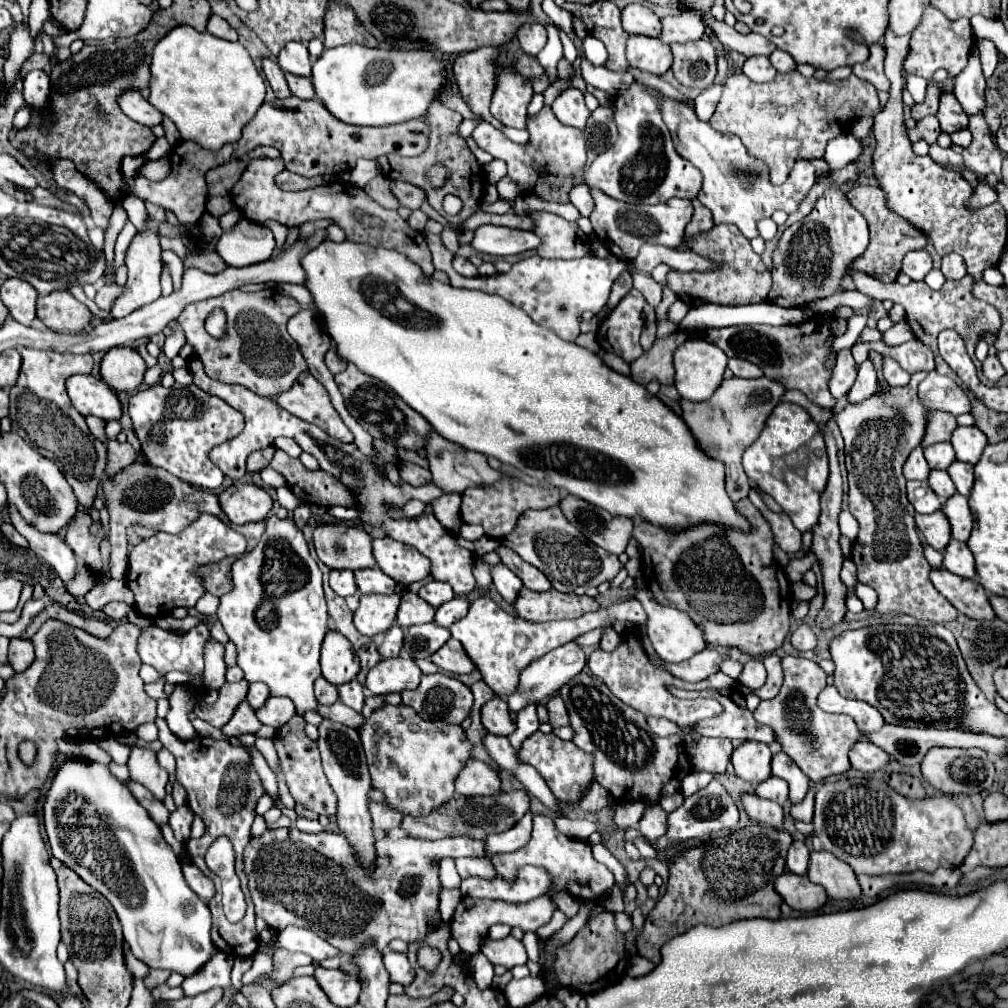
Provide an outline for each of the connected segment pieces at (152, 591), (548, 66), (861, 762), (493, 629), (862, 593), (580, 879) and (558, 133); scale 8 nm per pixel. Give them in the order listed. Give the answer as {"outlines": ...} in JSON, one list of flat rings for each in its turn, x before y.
{"outlines":[[[200,515,192,525,182,533,156,533,148,539,142,539,132,547,128,555,128,573,126,585,134,593,134,605,140,615,158,619,172,613,174,607,194,607,196,601,206,593,204,579,198,571,206,565,216,565,228,555,242,555,246,551,246,539,224,525,214,515]],[[544,25,548,33,545,47,537,55,539,63,546,69,546,77,550,84,557,81,557,64,563,58,563,46,558,29,553,25]],[[860,739,850,749,852,769,858,769,862,773,874,773,878,769,884,769,888,765,888,761,890,761,890,755,868,739]],[[480,597,470,605,468,615,464,619,456,621,450,627,450,633,452,633,454,639,458,639,462,643,462,647,466,649,468,657,472,659,476,669,480,671,486,685,498,697,504,697,504,695,512,695,518,689,520,673,522,673,524,667,528,667,528,663,532,663,534,659,542,657,542,655,546,655,546,651,552,651,554,647,558,647,562,643,568,643,568,641,576,639,582,633,588,633,588,631,592,631,596,627,602,627,606,623,614,623,616,619,632,621,634,625,638,625,638,623,646,621,646,611,644,611,644,607,642,607,642,603,638,599,628,599,624,603,610,605,608,609,586,613,586,615,574,619,574,621,532,623,532,621,524,621,520,617,508,615,490,597]],[[857,583,855,588,856,596,864,604,866,610,873,610,877,603,877,593,869,586]],[[541,814,533,815,533,830,528,845,518,851,512,851,512,853,494,853,492,865,494,865,496,873,506,881,514,881,518,869,524,865,542,867,552,877,552,887,550,887,548,895,570,893,572,897,582,899,582,901,600,901,606,895,606,891,614,885,612,871,592,857,588,843,570,839,570,837,558,833,552,819]],[[544,105,536,115,528,115,526,131,530,133,528,143,514,143,506,139,496,127,480,121,472,133,472,139,478,143,480,149,488,151,492,157,506,161,508,177,518,185,518,189,530,191,532,195,540,197,542,201,552,203,568,203,568,193,572,187,584,183,584,167,586,167,586,141,580,129,566,127,554,119,552,109]]]}

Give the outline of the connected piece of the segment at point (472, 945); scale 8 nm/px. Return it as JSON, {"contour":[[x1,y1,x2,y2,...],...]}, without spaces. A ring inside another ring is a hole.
{"contour":[[540,895,538,899,524,903,524,905,514,905,514,903,502,903,502,901,492,901,492,899,460,899,456,913,452,915,452,937,460,943,460,949,468,955,476,955,480,951,480,943,488,937,488,929,496,923,506,923,510,927,520,927,522,931,536,931,542,925,546,925,556,911,556,903,548,895]]}

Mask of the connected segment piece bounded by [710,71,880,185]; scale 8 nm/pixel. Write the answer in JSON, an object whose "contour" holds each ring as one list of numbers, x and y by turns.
{"contour":[[798,71,792,73,778,73,774,81,770,83,754,83,744,73,734,73,726,79,722,99,710,117,710,123,714,129,722,133,734,133,742,139,742,143,752,151,752,155,766,161,770,167,772,183,784,183,786,175,790,173,790,167,796,159,812,159,824,155,824,145,834,135,840,135,842,129,850,129,852,123,858,117,864,115,876,115,880,111,878,95,872,83,858,79,856,75,850,75,842,81,818,81,814,77,804,77]]}

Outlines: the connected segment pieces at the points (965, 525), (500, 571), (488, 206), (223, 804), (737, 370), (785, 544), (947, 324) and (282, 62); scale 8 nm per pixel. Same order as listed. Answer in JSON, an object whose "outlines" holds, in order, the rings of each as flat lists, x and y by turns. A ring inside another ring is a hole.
{"outlines":[[[952,495,946,499,946,503,940,507,940,511,948,517,952,527,952,539,966,541,972,531,972,513,968,509,968,499,962,495]],[[504,563,488,565,488,567,490,567,490,573,492,573,492,583,496,585,498,593,500,593,508,603,514,603,518,591,522,589,520,577,516,577]],[[480,201,480,209,490,211,490,213,508,213,510,211,510,203,508,201,496,201,496,203]],[[156,719,156,727,160,731,162,745,176,757,176,781,186,789,186,801,188,807,202,817,206,831,200,839,186,841,186,851,190,861,204,873,208,873,208,867,204,863,204,853,218,837,228,837,234,845,236,853,236,875,242,881,242,889,246,889,246,875,242,871,242,851,246,843,250,841,250,827,254,821,254,807,256,801,264,795,264,787,250,763,250,755,242,747,232,747,226,741,214,741,208,737,196,737,184,741,178,739,166,725,164,719]],[[730,359,728,369,736,377,762,377,762,369,758,369,754,363,746,363,744,359]],[[756,489,750,491,750,497,748,497,760,511,762,515,768,519,770,527,772,527,772,533,774,533,774,539,776,543,780,545,782,551,786,551,788,555,790,553,800,553,804,551,804,545,802,545,802,533,796,531,796,527,790,523,790,517,786,513,772,513,764,507,760,495,756,493]],[[848,267,848,275,854,279,854,285,856,289,860,289,862,293,878,299,878,301,884,301,884,299,890,299,892,303,900,303,904,309,906,309,906,321,908,325,912,327,916,339,920,339,924,345,928,345,932,351,934,351,934,359,936,359,936,371,938,373,944,373,946,377,954,379,958,385,962,385,962,381,958,379,958,375,946,365,946,361,940,357,938,353,938,345,936,345,936,337,940,331,944,329,954,329,958,335,962,335,964,343,966,343,966,351,968,355,972,357,974,365,977,369,977,375,980,378,982,373,982,364,976,357,974,357,974,347,976,343,980,341,980,335,982,333,996,333,1000,329,1000,323,1002,323,1002,317,998,313,996,307,988,305,988,303,982,303,978,301,974,295,972,295,972,289,976,285,976,279,966,275,958,281,946,281,942,289,934,291,930,289,924,281,910,281,910,285,900,285,896,281,892,283,882,283,874,277,868,277,864,273,858,273,858,271,852,271,852,267],[972,315,980,315,978,321,972,321]],[[290,41,282,51,280,55,276,57,278,65,282,67,282,71,288,71,288,73,294,73,294,75,300,75,300,77,310,77,310,57,308,57,308,49,304,43,296,43,296,41]]]}

